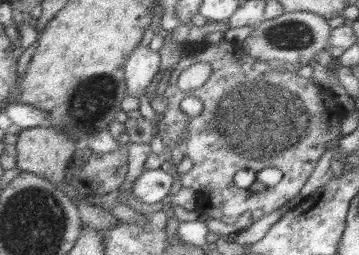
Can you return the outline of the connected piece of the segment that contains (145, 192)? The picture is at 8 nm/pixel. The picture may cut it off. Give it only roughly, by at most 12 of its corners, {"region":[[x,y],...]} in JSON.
{"region":[[161,168],[145,170],[133,195],[144,204],[170,194],[174,178]]}

